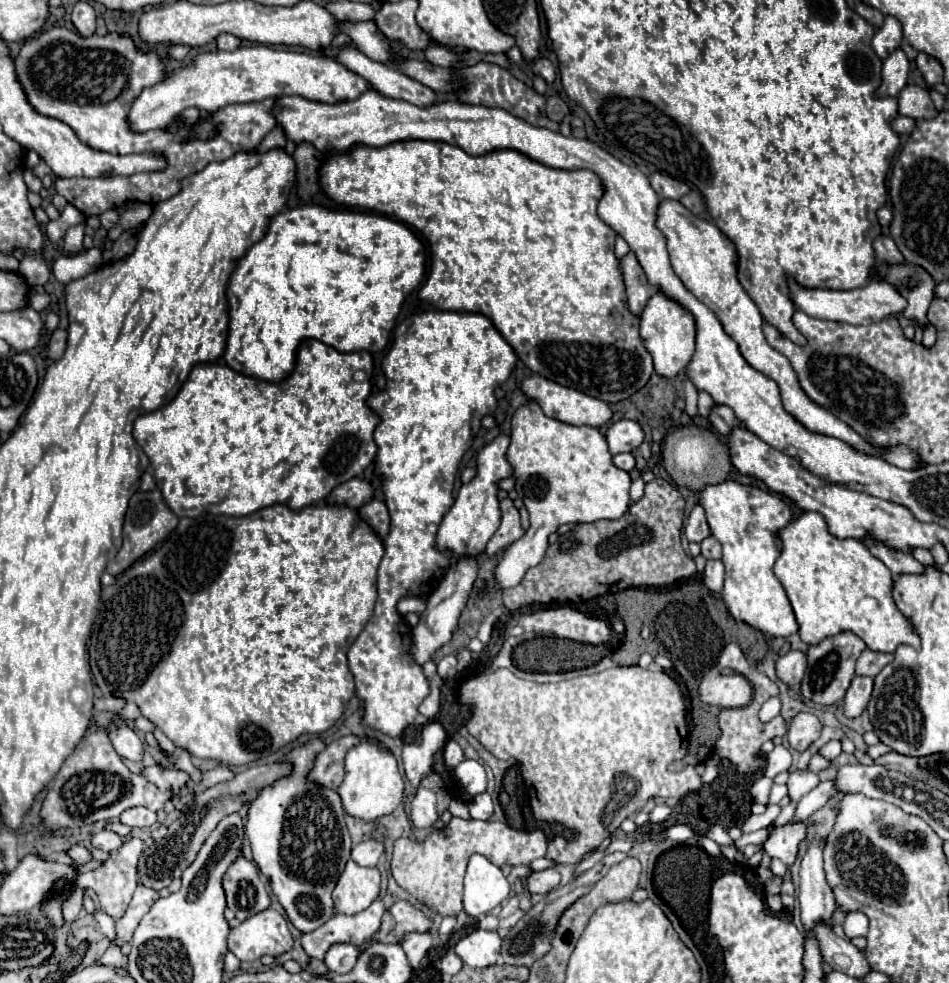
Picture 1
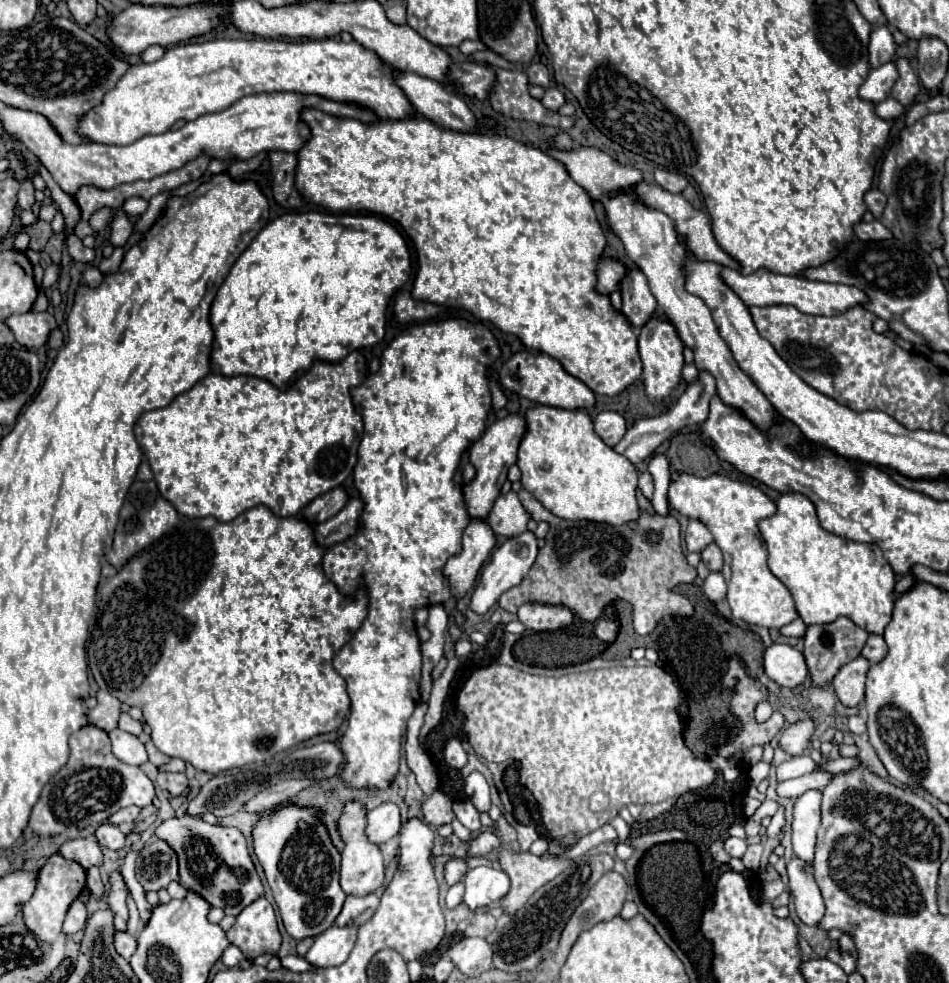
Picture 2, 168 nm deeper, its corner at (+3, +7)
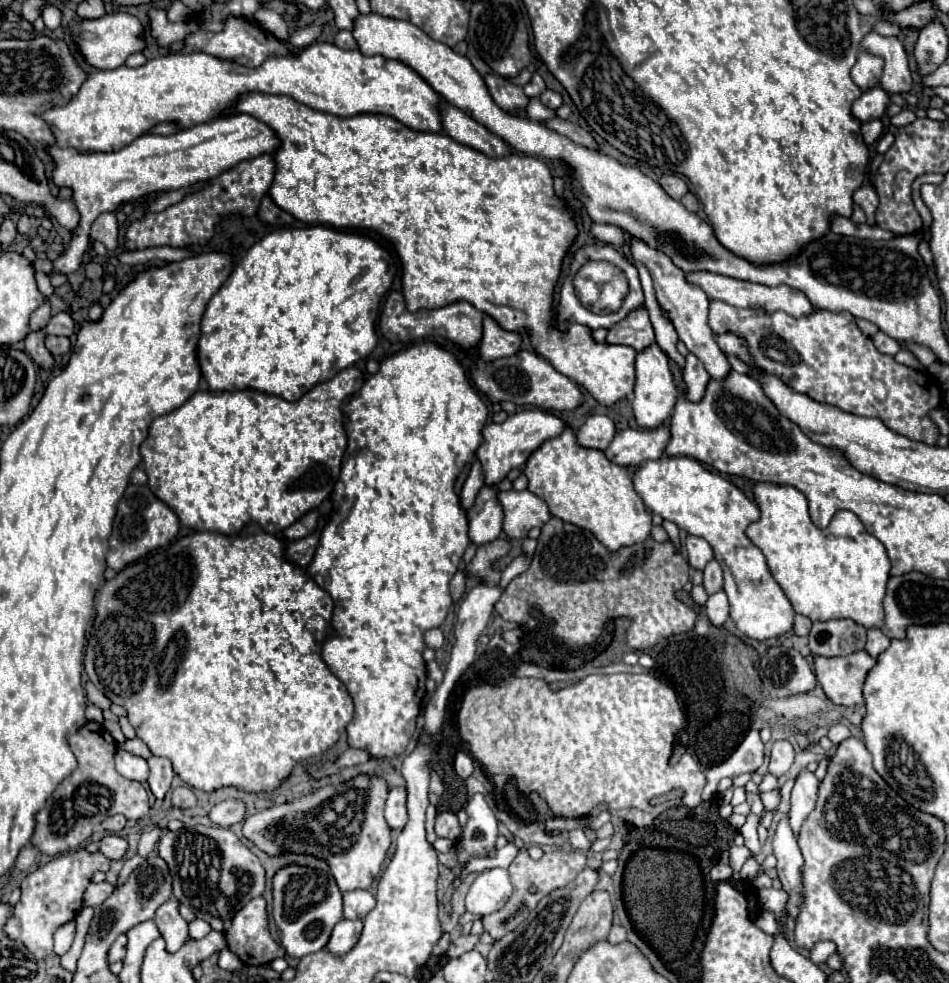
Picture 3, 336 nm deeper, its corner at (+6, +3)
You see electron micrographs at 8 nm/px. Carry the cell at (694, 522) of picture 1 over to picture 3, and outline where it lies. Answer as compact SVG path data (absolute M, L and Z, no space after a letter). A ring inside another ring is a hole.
M694 535L686 537L686 551L688 551L688 563L694 569L704 569L706 561L710 561L710 557L714 557L708 541L702 537L694 537Z

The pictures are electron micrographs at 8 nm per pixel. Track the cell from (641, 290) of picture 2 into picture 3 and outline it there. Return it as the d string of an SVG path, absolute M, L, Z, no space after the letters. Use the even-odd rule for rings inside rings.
M638 307L630 311L626 319L622 319L612 329L608 329L608 337L606 337L606 343L630 345L636 351L642 351L652 341L654 341L654 329L646 307Z

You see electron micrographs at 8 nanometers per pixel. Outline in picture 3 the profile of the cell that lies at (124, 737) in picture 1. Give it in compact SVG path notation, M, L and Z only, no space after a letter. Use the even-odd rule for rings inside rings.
M118 747L116 755L114 755L114 761L116 761L116 771L120 775L124 775L128 779L134 779L134 781L140 781L140 783L144 783L148 779L146 759Z

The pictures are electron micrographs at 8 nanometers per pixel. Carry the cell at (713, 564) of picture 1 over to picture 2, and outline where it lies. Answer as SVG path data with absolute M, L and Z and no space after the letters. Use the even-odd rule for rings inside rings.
M709 573L709 577L703 583L703 591L705 591L705 597L711 603L723 601L725 599L725 593L727 593L727 585L725 585L723 575L721 573Z

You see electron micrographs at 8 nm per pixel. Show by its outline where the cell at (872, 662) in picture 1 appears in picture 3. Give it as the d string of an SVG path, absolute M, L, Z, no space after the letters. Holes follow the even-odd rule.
M870 629L870 631L868 631L866 653L868 653L870 657L878 657L888 645L890 645L890 639L888 639L880 629Z

